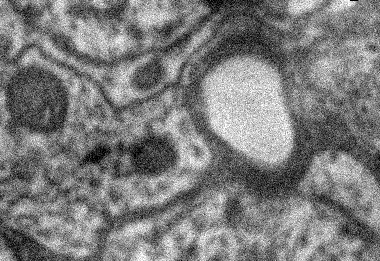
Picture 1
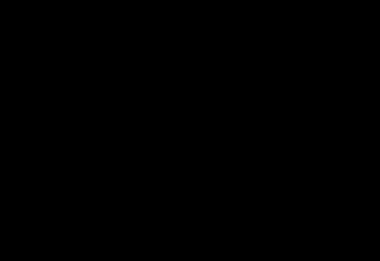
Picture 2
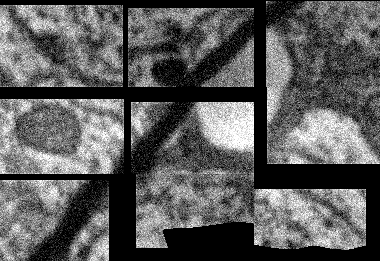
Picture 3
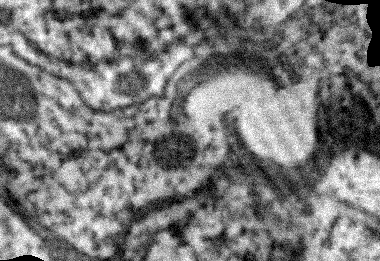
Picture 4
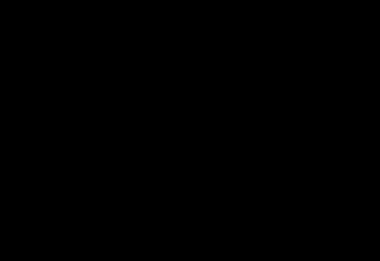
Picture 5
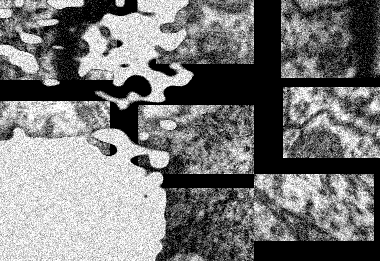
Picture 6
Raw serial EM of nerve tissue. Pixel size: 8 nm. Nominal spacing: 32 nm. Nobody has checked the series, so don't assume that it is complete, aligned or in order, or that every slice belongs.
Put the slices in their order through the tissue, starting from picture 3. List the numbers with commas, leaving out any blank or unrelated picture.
3, 4, 1, 6

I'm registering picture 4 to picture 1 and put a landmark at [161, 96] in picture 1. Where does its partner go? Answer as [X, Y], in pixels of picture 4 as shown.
[145, 106]

